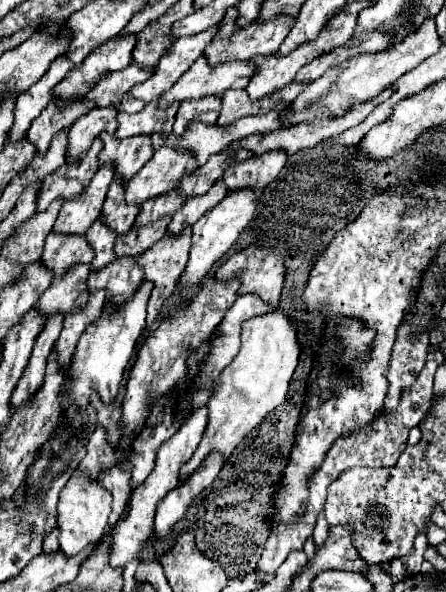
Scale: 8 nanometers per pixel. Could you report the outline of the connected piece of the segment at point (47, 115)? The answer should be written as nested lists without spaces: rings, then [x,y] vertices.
[[[52,98],[50,104],[42,110],[42,114],[32,122],[26,138],[36,146],[36,152],[44,156],[50,146],[52,136],[58,134],[62,128],[72,126],[72,122],[76,122],[92,106],[94,106],[92,102],[84,102],[80,98],[74,102],[68,102],[68,106],[60,106],[60,102]]]

